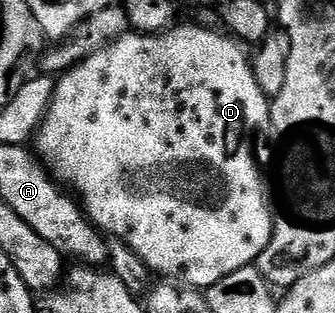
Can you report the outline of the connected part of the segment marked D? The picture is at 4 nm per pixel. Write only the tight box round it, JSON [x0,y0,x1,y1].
[36,25,272,289]

